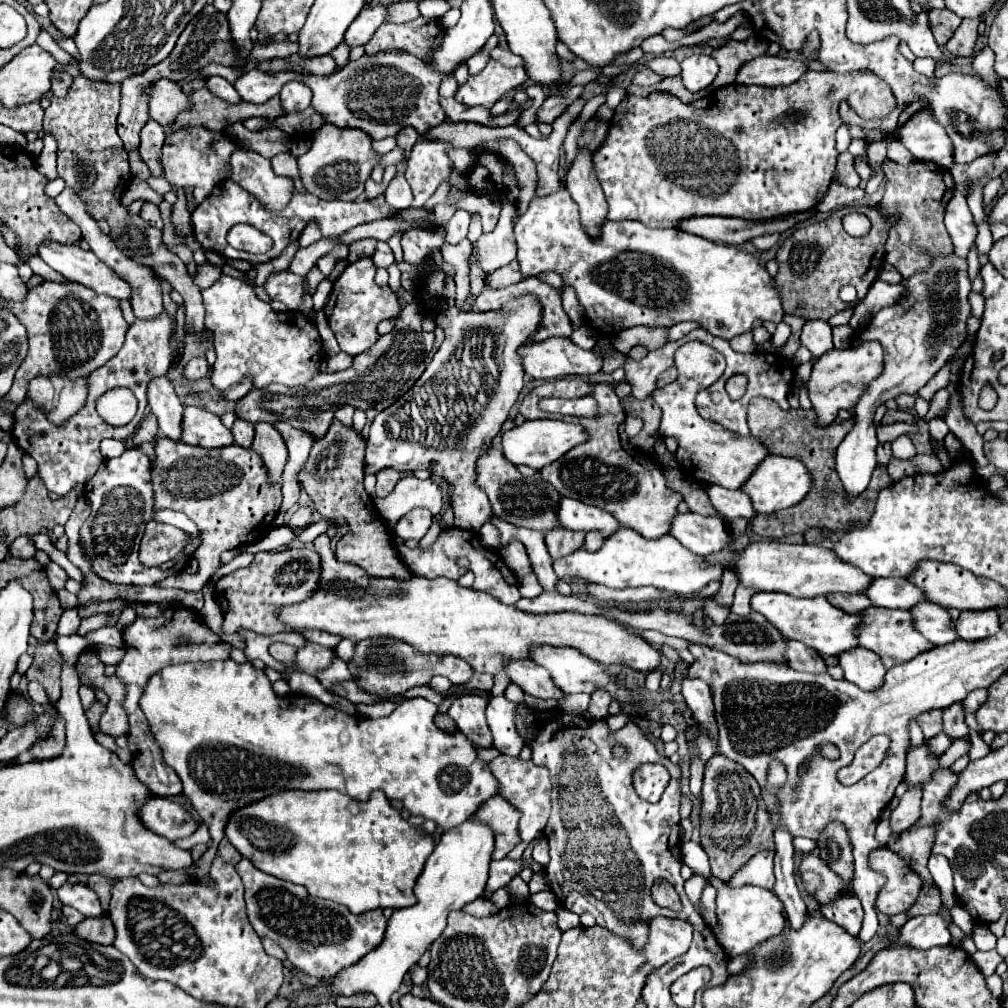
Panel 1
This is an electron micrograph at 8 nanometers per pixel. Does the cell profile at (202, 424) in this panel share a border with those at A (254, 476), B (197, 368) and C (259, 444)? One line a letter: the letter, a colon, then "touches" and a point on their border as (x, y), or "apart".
A: touches (205, 447)
B: apart
C: apart

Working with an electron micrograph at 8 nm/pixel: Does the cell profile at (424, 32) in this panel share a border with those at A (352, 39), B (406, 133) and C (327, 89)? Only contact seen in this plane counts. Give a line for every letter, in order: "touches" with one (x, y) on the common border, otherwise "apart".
A: touches (375, 31)
B: apart
C: touches (395, 50)

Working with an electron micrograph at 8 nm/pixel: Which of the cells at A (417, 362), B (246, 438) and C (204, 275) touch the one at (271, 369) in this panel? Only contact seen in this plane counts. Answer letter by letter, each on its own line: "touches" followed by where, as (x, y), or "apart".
A: touches (286, 385)
B: apart
C: touches (211, 284)

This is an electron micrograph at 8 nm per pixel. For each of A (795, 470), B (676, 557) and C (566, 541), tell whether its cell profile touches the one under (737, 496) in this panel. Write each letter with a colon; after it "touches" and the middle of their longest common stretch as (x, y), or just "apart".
A: touches (749, 499)
B: apart
C: apart

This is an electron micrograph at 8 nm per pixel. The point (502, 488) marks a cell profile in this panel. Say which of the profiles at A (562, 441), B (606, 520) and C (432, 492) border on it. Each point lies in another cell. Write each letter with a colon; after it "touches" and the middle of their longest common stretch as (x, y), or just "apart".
A: touches (507, 458)
B: touches (554, 511)
C: apart

